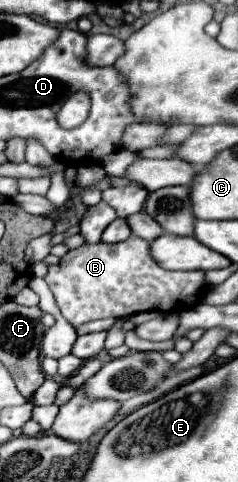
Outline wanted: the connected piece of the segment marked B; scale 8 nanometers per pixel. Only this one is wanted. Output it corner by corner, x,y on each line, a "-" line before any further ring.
131,236
117,244
83,244
69,250
59,264
49,266
45,276
63,318
71,326
81,326
97,318
121,318
135,312
191,308
205,288
205,272
173,272
161,268
149,254
149,242

